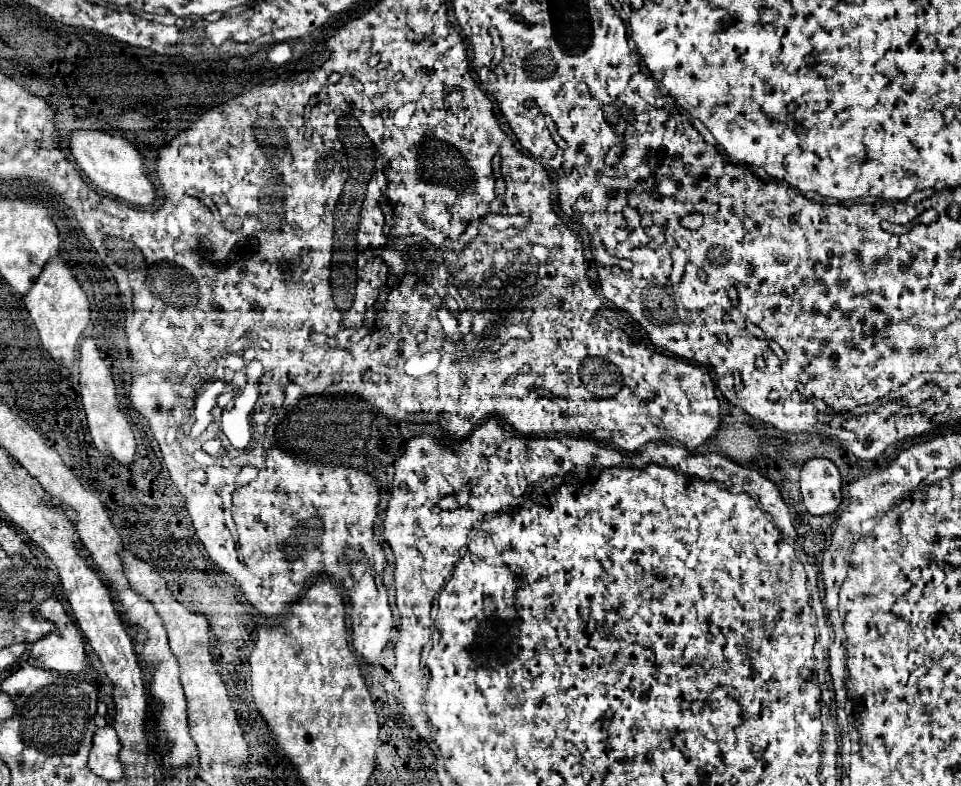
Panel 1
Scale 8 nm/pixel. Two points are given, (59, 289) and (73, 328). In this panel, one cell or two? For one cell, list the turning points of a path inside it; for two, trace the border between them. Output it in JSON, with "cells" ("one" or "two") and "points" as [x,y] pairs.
{"cells":"one","points":[[75,310]]}

